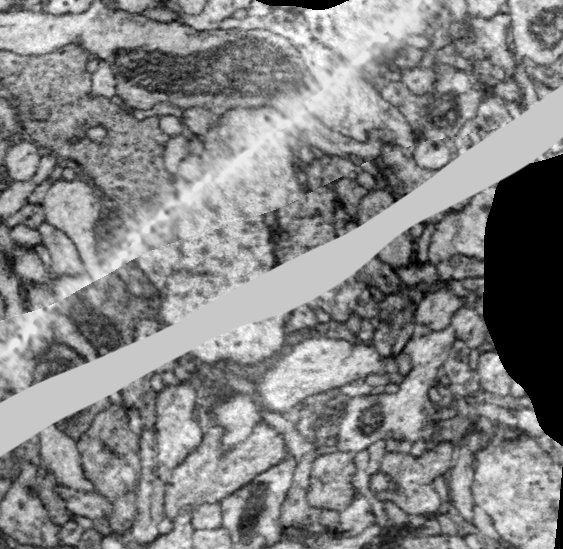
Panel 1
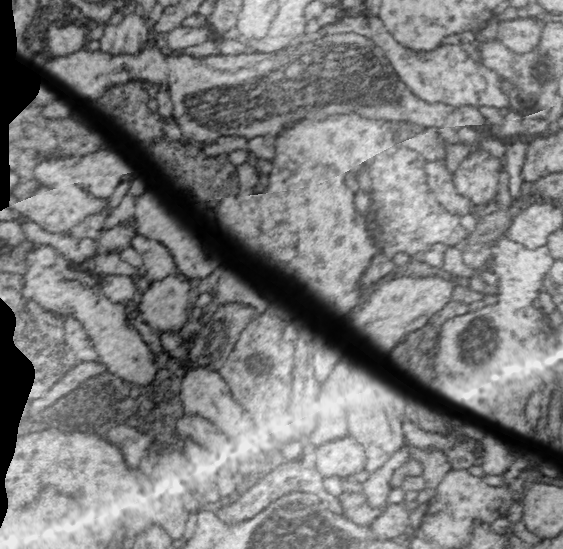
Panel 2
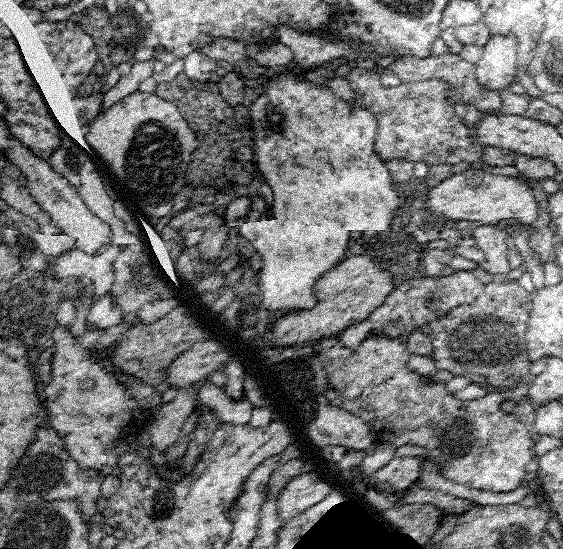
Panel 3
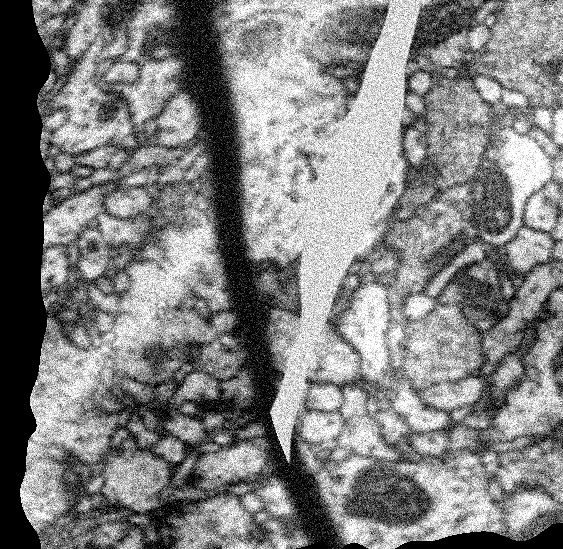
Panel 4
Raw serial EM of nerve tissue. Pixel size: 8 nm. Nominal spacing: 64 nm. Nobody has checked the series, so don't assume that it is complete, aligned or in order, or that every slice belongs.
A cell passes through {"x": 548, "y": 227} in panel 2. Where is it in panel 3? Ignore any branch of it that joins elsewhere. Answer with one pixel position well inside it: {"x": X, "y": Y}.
{"x": 538, "y": 170}

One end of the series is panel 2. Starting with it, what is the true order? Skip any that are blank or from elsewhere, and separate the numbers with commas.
2, 1, 4, 3

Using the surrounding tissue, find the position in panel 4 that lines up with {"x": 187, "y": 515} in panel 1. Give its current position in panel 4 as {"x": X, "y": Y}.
{"x": 345, "y": 399}

